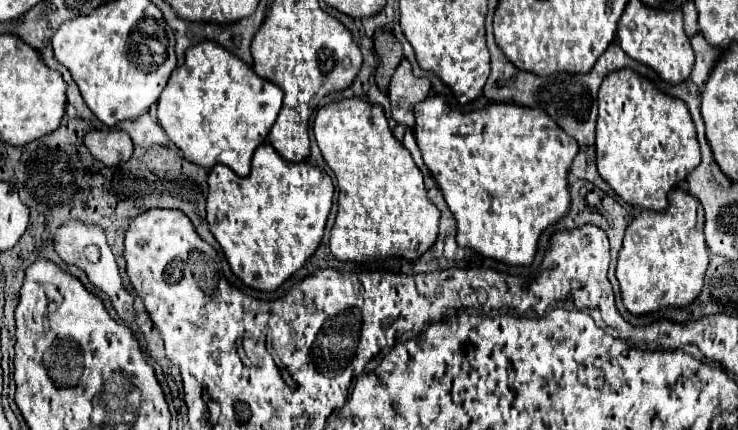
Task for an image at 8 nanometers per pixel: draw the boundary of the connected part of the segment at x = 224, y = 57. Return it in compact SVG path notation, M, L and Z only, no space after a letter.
M206 40L192 46L186 52L184 64L174 68L174 72L170 74L158 102L158 122L168 134L168 138L182 150L188 162L204 168L224 164L244 178L250 174L250 160L254 148L266 140L272 124L276 122L276 116L282 108L282 98L284 92L276 88L276 84L260 78L248 64L242 64L242 60L230 56L230 52L218 48L218 44Z

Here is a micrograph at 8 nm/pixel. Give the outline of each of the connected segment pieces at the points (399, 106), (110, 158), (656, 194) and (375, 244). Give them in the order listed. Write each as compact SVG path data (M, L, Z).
M404 58L402 64L396 68L390 80L390 86L388 86L392 118L402 126L412 128L414 126L414 106L426 100L428 92L430 92L430 80L416 78L412 74L410 62Z
M92 130L86 134L84 144L90 150L90 154L96 160L100 160L104 166L118 166L120 162L128 162L132 158L132 152L134 152L132 138L122 130Z
M618 70L602 82L598 110L596 166L604 182L632 206L666 210L668 192L700 164L700 146L686 104L662 94L636 72Z
M350 98L350 100L340 100L340 102L332 102L326 104L324 108L318 110L316 120L314 120L314 138L318 142L318 148L328 164L328 168L334 172L336 182L338 182L338 216L330 234L330 252L334 254L336 260L340 262L366 262L366 260L386 260L386 258L406 258L406 260L418 260L426 250L432 248L432 244L438 238L438 220L440 220L440 210L428 200L426 196L426 186L424 186L424 178L422 172L418 170L418 166L414 164L410 152L394 138L394 134L388 128L388 120L384 116L382 106L378 104L368 104L360 98Z

